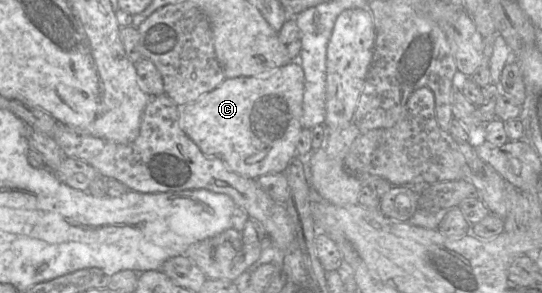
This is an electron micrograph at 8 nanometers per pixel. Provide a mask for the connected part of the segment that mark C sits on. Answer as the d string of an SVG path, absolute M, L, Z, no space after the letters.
M297 61L267 75L225 78L214 90L198 100L178 106L179 125L183 132L207 157L219 157L235 173L250 179L269 173L285 173L296 156L301 125L304 94L304 72Z

